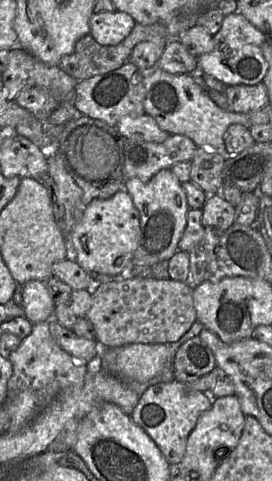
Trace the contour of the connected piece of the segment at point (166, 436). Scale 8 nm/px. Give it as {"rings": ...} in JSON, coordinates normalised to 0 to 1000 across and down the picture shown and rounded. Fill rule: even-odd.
{"rings":[[[647,790],[548,805],[518,823],[478,863],[581,927],[603,950],[632,967],[654,967],[676,950],[688,913],[717,890],[732,865],[772,850],[783,827],[768,817],[688,807]]]}

